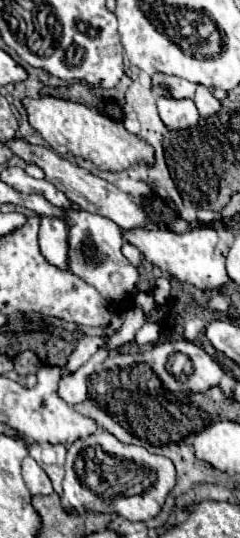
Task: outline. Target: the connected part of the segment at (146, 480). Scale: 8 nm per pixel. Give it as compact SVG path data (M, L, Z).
M104 429L68 445L64 469L62 507L66 511L118 513L130 521L152 519L176 483L176 471L170 459L152 455L144 447L124 445Z

